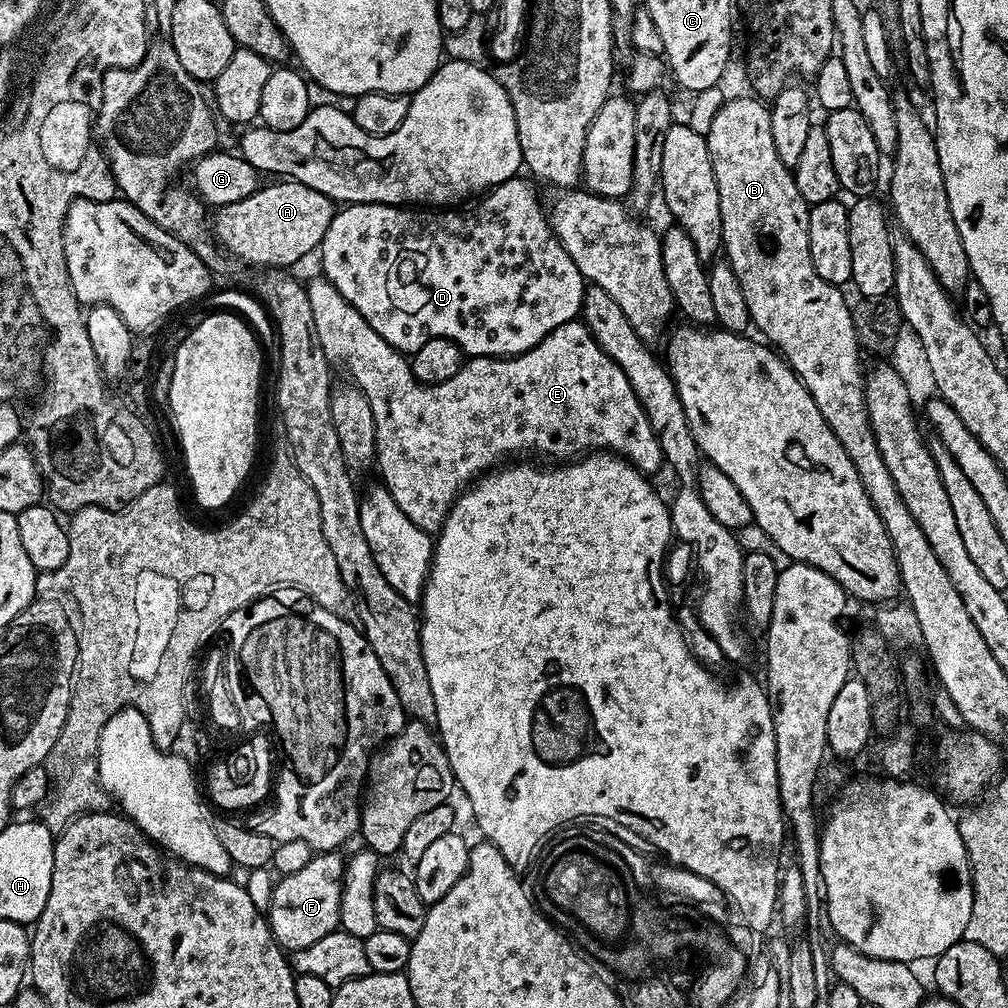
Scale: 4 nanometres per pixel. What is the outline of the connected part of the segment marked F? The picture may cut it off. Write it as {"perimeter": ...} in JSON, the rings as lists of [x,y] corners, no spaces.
{"perimeter":[[[339,851],[317,852],[294,874],[280,876],[266,904],[266,919],[276,943],[285,950],[314,946],[318,938],[340,928],[340,903],[344,889],[345,857]]]}

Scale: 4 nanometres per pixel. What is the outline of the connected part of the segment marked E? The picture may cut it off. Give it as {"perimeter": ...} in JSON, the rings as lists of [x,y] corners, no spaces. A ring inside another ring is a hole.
{"perimeter":[[[316,274],[312,281],[307,281],[306,287],[308,289],[308,297],[310,298],[310,311],[314,313],[314,330],[318,334],[318,342],[324,347],[326,358],[333,365],[341,364],[352,375],[349,376],[351,383],[363,390],[364,396],[370,402],[370,410],[374,410],[376,464],[378,469],[380,468],[381,474],[384,475],[382,483],[385,488],[390,490],[394,502],[398,502],[402,514],[406,514],[406,518],[410,518],[410,522],[414,522],[414,526],[418,526],[424,532],[429,534],[439,533],[440,528],[444,525],[445,518],[448,517],[448,511],[451,510],[452,503],[455,502],[457,496],[485,470],[495,469],[501,462],[507,461],[509,458],[519,457],[516,456],[519,452],[537,452],[540,456],[548,455],[552,459],[549,461],[552,462],[568,462],[581,454],[607,450],[617,456],[623,456],[639,472],[645,474],[653,474],[652,472],[659,470],[660,464],[662,468],[662,465],[665,463],[664,455],[660,449],[660,437],[654,434],[654,430],[646,418],[646,410],[638,402],[638,398],[634,394],[626,374],[602,351],[596,339],[586,330],[582,330],[582,324],[579,319],[571,320],[562,326],[558,326],[553,332],[546,334],[546,338],[542,338],[542,342],[538,342],[538,346],[526,350],[520,356],[506,356],[503,358],[474,356],[460,367],[458,374],[454,374],[454,378],[446,378],[446,382],[441,384],[426,385],[419,384],[412,376],[412,366],[406,359],[405,353],[397,352],[394,346],[390,346],[390,342],[382,339],[368,325],[366,318],[362,318],[362,314],[358,314],[358,310],[354,310],[354,306],[350,306],[350,302],[346,302],[346,298],[342,298],[342,294],[338,294],[335,286],[329,280],[325,280],[323,275]]]}

